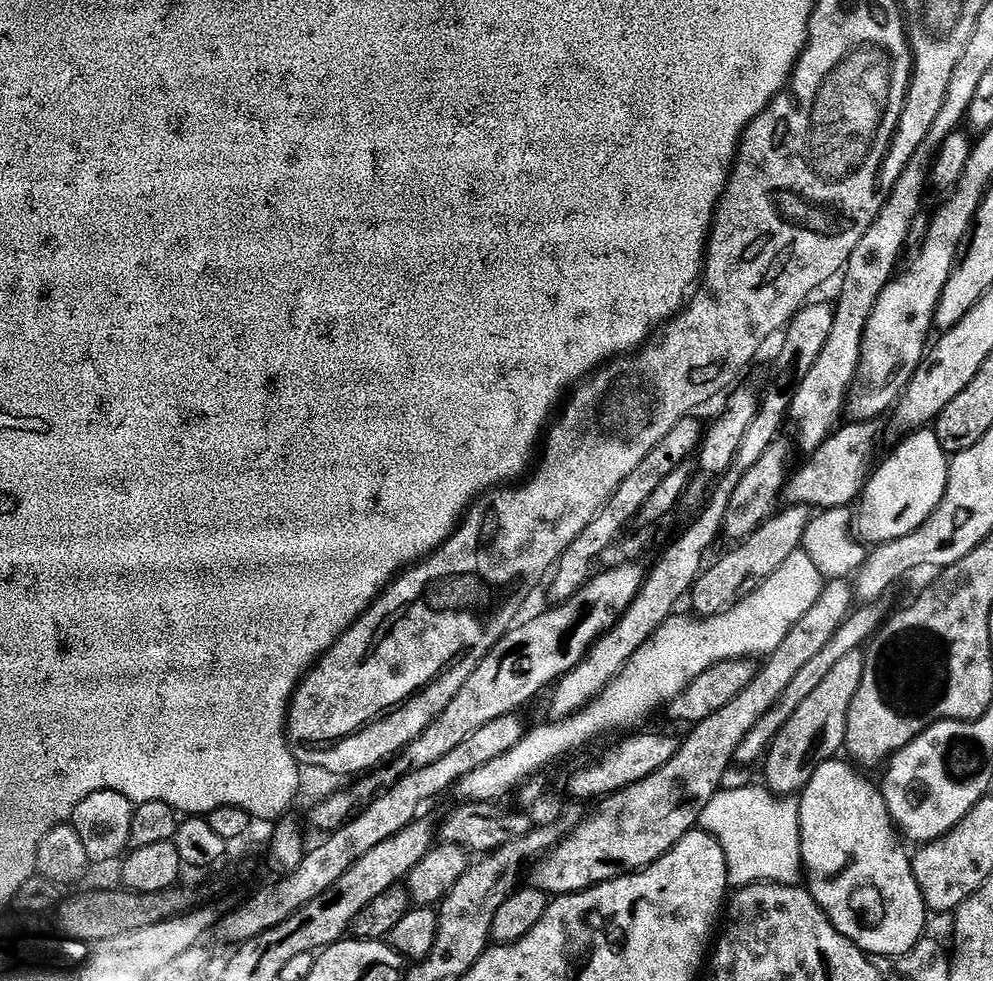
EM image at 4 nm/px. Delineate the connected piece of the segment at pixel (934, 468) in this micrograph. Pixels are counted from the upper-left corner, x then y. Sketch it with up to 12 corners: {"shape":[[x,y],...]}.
{"shape":[[906,437],[862,493],[877,541],[917,532],[944,497],[949,453]]}

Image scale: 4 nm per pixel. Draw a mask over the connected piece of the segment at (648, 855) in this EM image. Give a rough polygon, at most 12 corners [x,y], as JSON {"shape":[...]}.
{"shape":[[829,579],[734,702],[662,770],[607,797],[540,862],[583,892],[649,868],[701,823],[739,743],[834,638],[853,585]]}

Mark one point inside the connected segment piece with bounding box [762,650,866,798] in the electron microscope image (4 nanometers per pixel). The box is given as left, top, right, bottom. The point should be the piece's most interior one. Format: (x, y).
(819, 727)

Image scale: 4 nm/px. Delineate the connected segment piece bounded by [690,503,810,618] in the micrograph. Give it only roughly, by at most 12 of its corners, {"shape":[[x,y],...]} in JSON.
{"shape":[[810,509],[777,511],[690,593],[697,617],[730,610],[801,551]]}

